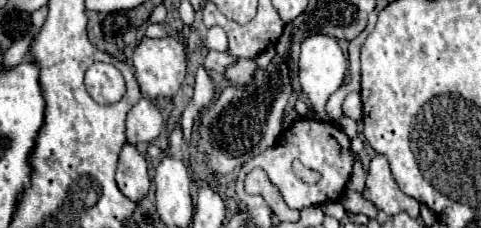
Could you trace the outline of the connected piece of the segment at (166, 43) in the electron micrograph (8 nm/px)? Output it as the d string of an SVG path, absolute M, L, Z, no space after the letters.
M144 37L134 51L134 69L136 69L136 81L144 95L148 95L150 99L156 99L160 95L172 99L176 95L176 91L180 89L184 75L186 75L184 45L180 41L176 41L174 37L162 37L162 39Z

